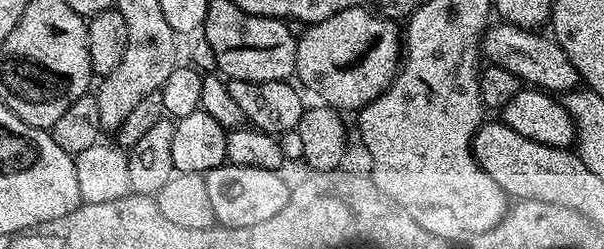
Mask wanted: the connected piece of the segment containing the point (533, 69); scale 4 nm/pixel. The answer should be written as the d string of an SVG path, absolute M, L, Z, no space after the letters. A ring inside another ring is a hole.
M506 22L492 23L481 41L482 55L490 63L517 74L517 78L522 80L524 85L542 88L543 91L552 94L576 91L581 84L577 66L569 62L569 54L561 50L561 46L554 38L550 35L542 36L541 33L539 30L519 28L515 24Z

